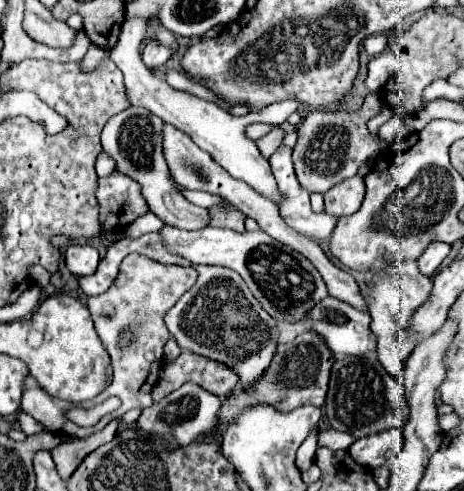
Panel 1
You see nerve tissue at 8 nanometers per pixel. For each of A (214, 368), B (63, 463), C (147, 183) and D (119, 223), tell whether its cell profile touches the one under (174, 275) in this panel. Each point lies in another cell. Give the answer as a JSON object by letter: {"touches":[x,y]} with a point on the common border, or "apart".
{"A":{"touches":[154,381]},"B":{"touches":[112,419]},"C":"apart","D":"apart"}

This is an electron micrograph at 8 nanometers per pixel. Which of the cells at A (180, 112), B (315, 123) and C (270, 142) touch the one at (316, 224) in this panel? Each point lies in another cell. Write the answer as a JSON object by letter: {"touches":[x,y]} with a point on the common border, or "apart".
{"A":{"touches":[275,180]},"B":{"touches":[296,174]},"C":{"touches":[274,152]}}

